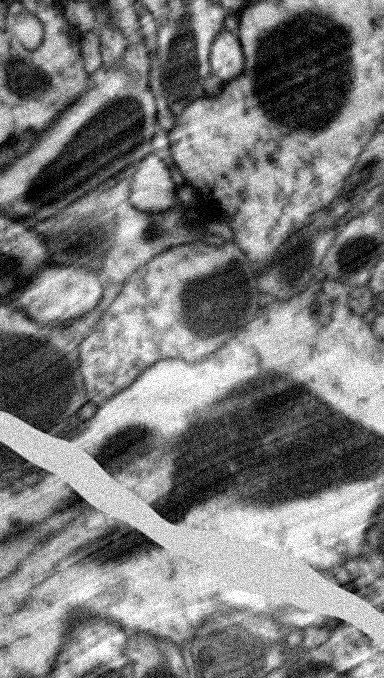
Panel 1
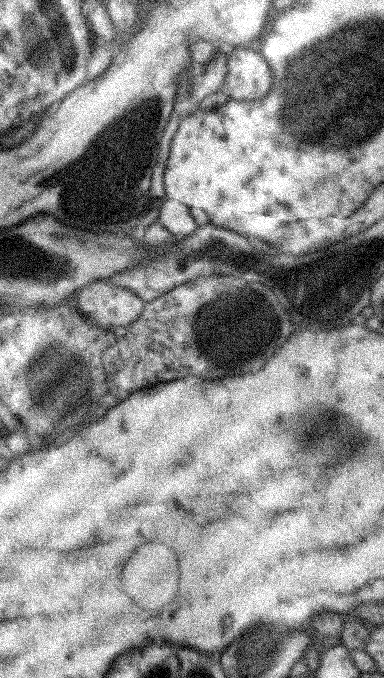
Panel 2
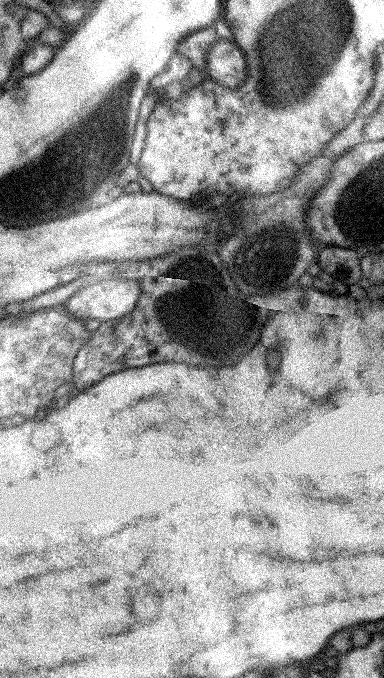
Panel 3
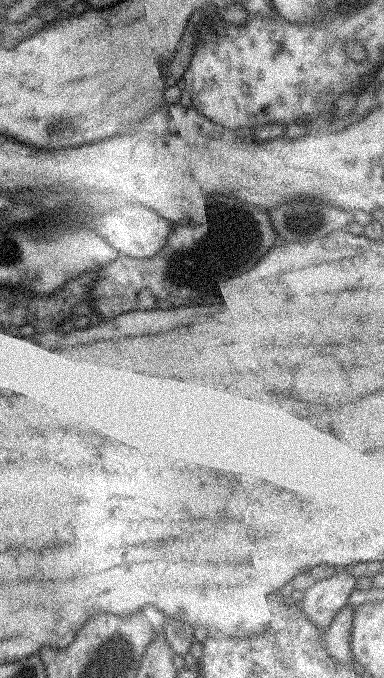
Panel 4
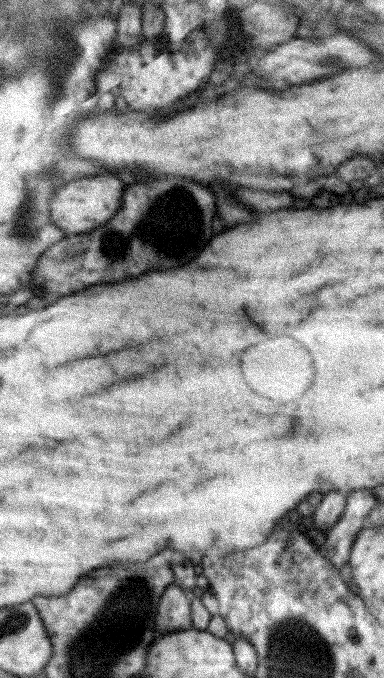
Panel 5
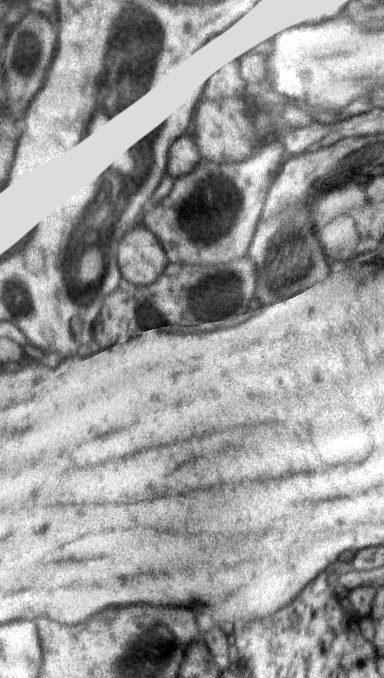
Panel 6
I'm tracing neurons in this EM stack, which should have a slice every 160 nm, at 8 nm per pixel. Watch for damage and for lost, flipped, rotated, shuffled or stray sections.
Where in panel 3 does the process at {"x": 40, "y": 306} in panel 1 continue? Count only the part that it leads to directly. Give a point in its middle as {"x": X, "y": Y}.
{"x": 112, "y": 300}

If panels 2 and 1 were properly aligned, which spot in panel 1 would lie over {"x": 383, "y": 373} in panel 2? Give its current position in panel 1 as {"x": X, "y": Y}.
{"x": 345, "y": 350}

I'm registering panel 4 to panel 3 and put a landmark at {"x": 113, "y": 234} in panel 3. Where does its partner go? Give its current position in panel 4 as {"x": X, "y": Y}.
{"x": 160, "y": 176}

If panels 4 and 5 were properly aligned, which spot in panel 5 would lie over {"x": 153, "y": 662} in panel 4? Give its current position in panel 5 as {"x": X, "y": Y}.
{"x": 167, "y": 597}

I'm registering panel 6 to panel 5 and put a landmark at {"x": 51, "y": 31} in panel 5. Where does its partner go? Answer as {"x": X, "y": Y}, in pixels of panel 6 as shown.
{"x": 129, "y": 31}

